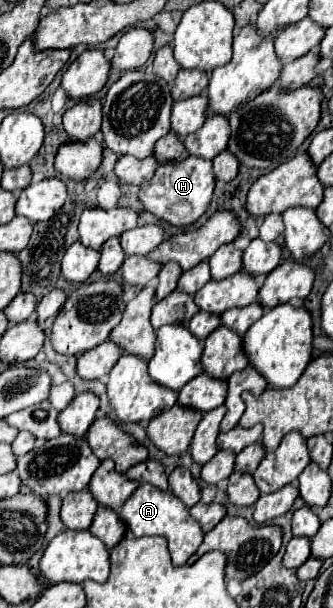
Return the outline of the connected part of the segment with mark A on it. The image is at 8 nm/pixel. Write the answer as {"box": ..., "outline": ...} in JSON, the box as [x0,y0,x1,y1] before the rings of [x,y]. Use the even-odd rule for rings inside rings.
{"box":[120,483,204,565],"outline":[[[146,483],[140,485],[134,495],[124,503],[120,509],[120,519],[126,523],[128,531],[136,537],[144,535],[164,535],[168,539],[168,549],[172,555],[174,565],[184,565],[200,547],[204,533],[198,521],[194,521],[188,513],[188,507],[172,493],[172,491],[160,491],[158,487]]]}

